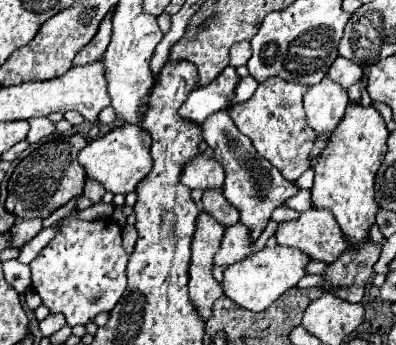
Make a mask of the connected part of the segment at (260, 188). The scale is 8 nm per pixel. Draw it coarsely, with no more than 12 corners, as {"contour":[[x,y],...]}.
{"contour":[[226,110],[204,138],[254,242],[300,188],[256,154]]}

